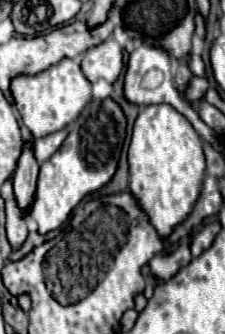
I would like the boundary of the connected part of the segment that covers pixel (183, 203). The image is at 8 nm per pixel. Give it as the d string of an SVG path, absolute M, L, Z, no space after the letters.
M146 105L132 127L132 141L128 147L130 165L130 191L148 213L152 225L160 237L168 237L196 203L206 171L202 139L190 125L190 121L178 113L172 105Z

